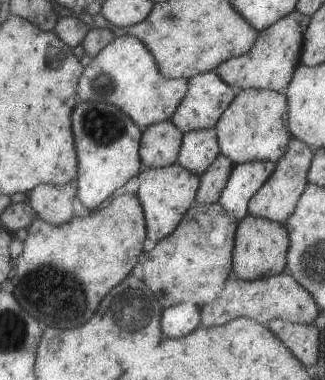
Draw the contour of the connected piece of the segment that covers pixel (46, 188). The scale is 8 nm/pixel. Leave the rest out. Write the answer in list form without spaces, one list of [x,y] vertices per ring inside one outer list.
[[[73,179],[66,185],[41,183],[29,192],[29,201],[38,216],[54,225],[64,225],[75,217],[75,198],[78,197],[78,184]]]

